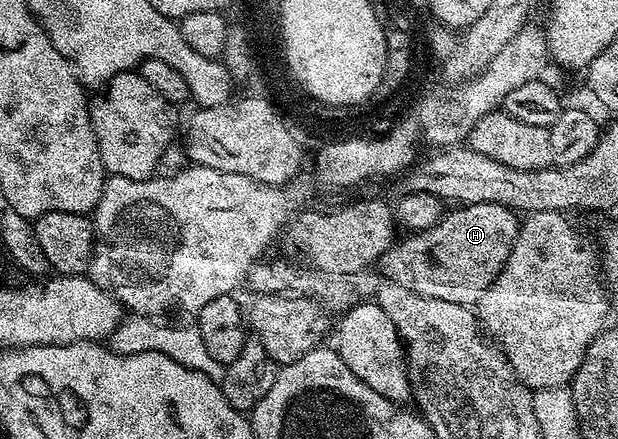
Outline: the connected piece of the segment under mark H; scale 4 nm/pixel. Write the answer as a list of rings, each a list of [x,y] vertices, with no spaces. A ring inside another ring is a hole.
[[[493,202],[455,206],[432,228],[404,235],[404,240],[402,237],[392,244],[389,250],[385,250],[385,254],[379,256],[377,269],[379,268],[383,280],[393,282],[397,286],[405,286],[405,290],[413,290],[425,298],[475,306],[478,305],[481,294],[491,291],[495,275],[503,269],[503,263],[509,258],[513,242],[517,242],[520,223],[520,217],[514,208],[506,208]]]

